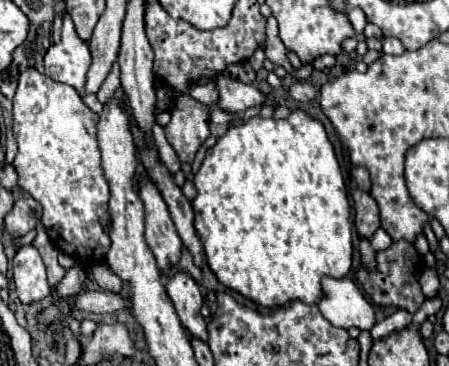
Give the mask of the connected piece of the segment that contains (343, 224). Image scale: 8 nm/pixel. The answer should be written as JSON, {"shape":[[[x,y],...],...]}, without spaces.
{"shape":[[[297,109],[291,111],[287,119],[263,119],[263,117],[251,117],[247,121],[243,121],[241,125],[229,127],[225,135],[221,135],[217,139],[217,143],[207,149],[207,155],[203,159],[201,169],[197,171],[193,185],[197,189],[197,197],[193,199],[193,211],[195,211],[195,229],[205,245],[205,253],[207,253],[207,263],[213,269],[213,273],[217,275],[217,279],[233,289],[239,291],[241,295],[245,295],[247,299],[263,305],[263,307],[277,307],[277,305],[287,305],[293,299],[301,299],[303,303],[319,303],[323,289],[321,289],[321,277],[329,275],[335,279],[341,279],[349,273],[351,269],[351,207],[349,207],[349,199],[347,199],[347,187],[341,175],[341,165],[335,157],[335,149],[327,137],[327,131],[323,127],[321,121],[313,119],[309,113]]]}

